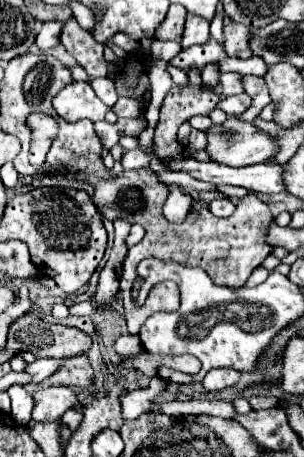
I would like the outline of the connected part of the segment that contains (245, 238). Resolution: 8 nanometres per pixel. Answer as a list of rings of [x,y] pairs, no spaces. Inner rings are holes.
[[[63,166],[58,167],[59,178],[82,178],[93,186],[93,202],[103,218],[115,222],[125,220],[129,224],[141,224],[145,228],[145,238],[139,242],[139,252],[129,252],[123,264],[123,278],[121,278],[121,296],[125,306],[125,320],[129,334],[137,334],[143,320],[151,314],[151,310],[143,310],[131,296],[131,288],[137,276],[137,264],[145,258],[159,258],[163,262],[179,262],[183,266],[201,266],[215,284],[219,286],[243,286],[249,274],[269,256],[271,246],[265,246],[265,230],[273,220],[269,206],[261,202],[257,196],[249,194],[239,200],[237,210],[229,218],[217,218],[209,210],[209,202],[195,200],[193,210],[189,210],[183,224],[171,224],[163,216],[163,204],[169,196],[171,186],[163,184],[157,174],[149,168],[129,170],[121,176],[102,181],[94,174],[70,173]],[[267,250],[267,254],[265,254]]]

